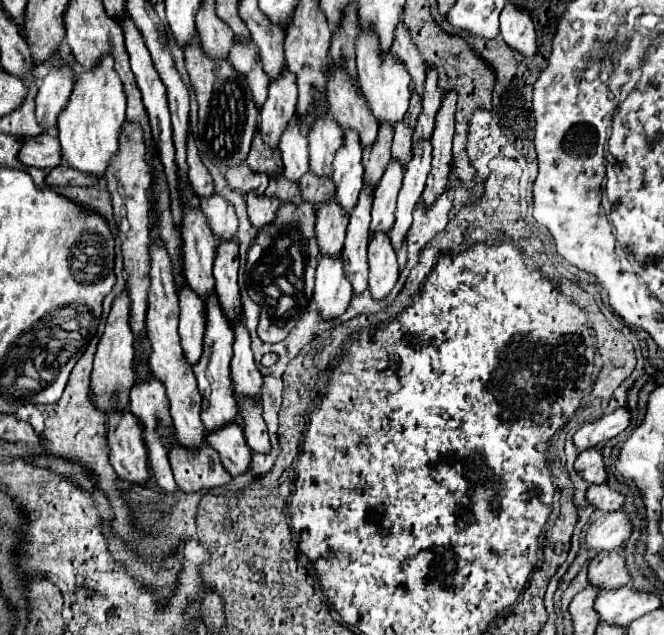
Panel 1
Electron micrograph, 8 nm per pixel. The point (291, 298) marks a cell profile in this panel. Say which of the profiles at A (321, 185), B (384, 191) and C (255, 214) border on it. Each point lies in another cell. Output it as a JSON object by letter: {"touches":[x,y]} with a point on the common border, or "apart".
{"A":{"touches":[310,202]},"B":"apart","C":{"touches":[273,218]}}

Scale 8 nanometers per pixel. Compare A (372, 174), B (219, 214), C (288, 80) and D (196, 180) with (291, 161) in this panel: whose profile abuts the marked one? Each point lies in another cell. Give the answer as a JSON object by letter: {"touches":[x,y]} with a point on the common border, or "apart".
{"A":"apart","B":"apart","C":{"touches":[283,130]},"D":"apart"}

